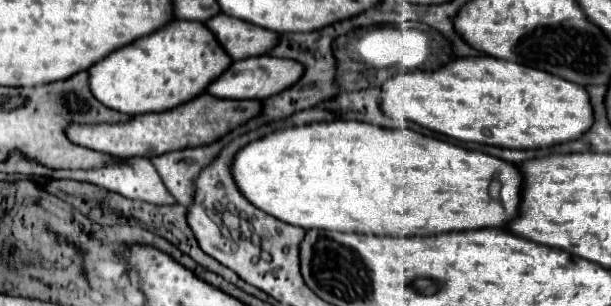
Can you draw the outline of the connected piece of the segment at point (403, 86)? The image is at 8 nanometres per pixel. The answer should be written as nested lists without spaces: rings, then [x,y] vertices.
[[[491,56],[457,58],[433,72],[399,72],[383,84],[381,108],[391,118],[407,118],[455,140],[519,150],[579,140],[593,120],[583,86]]]

